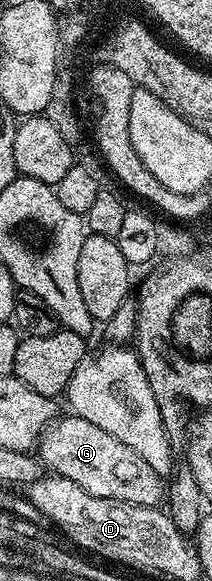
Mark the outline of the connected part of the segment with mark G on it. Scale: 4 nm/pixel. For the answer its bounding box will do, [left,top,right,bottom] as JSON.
[38,416,165,508]

